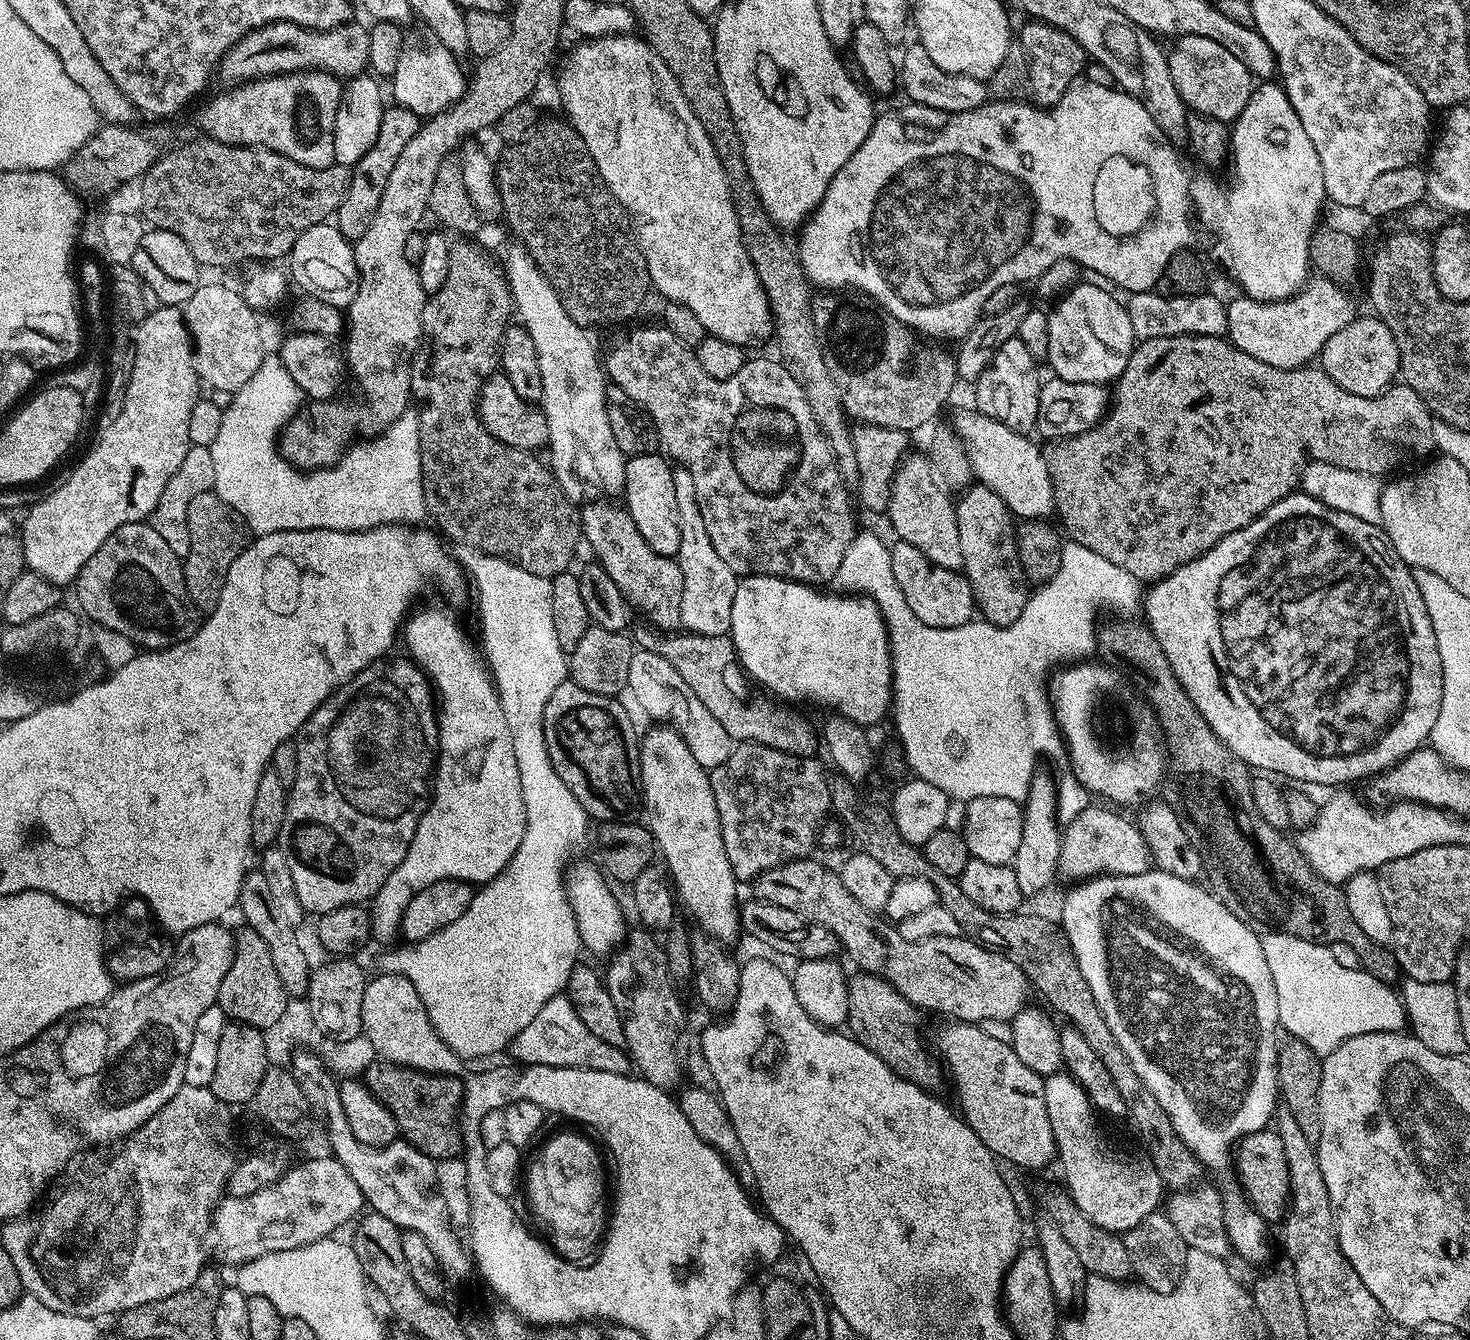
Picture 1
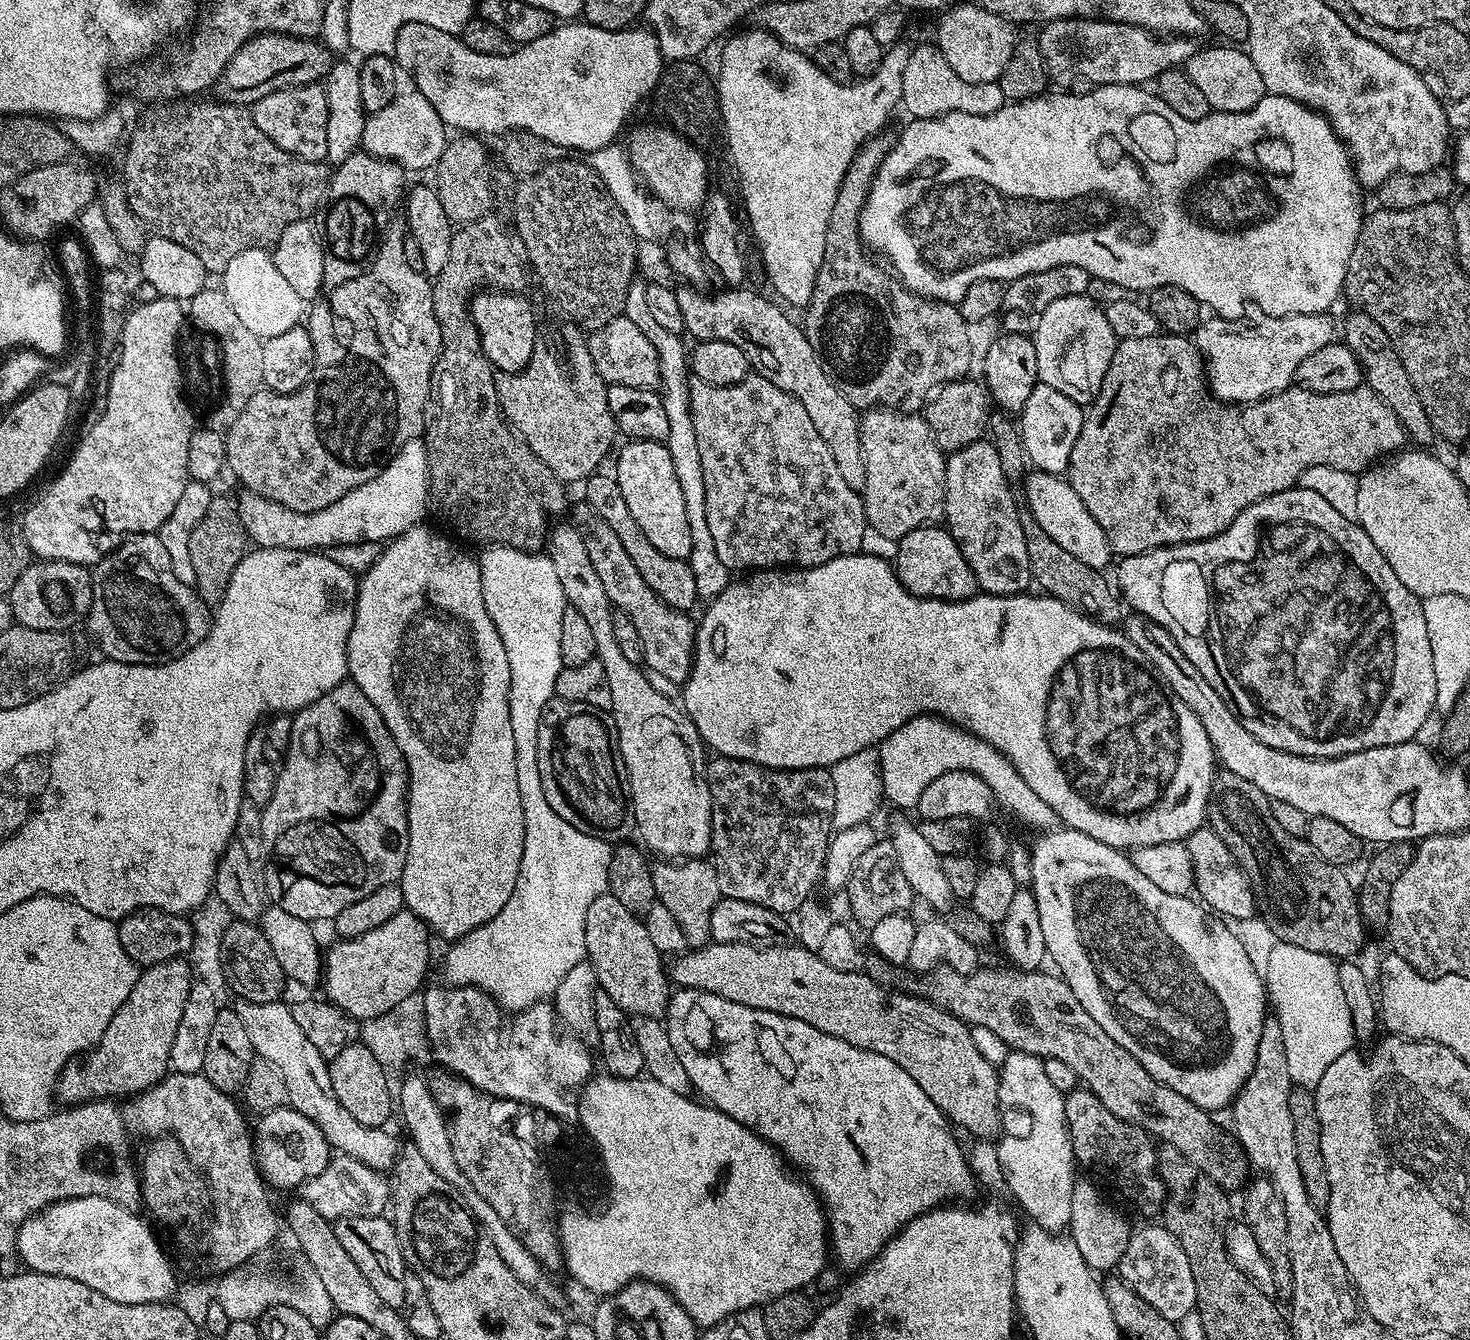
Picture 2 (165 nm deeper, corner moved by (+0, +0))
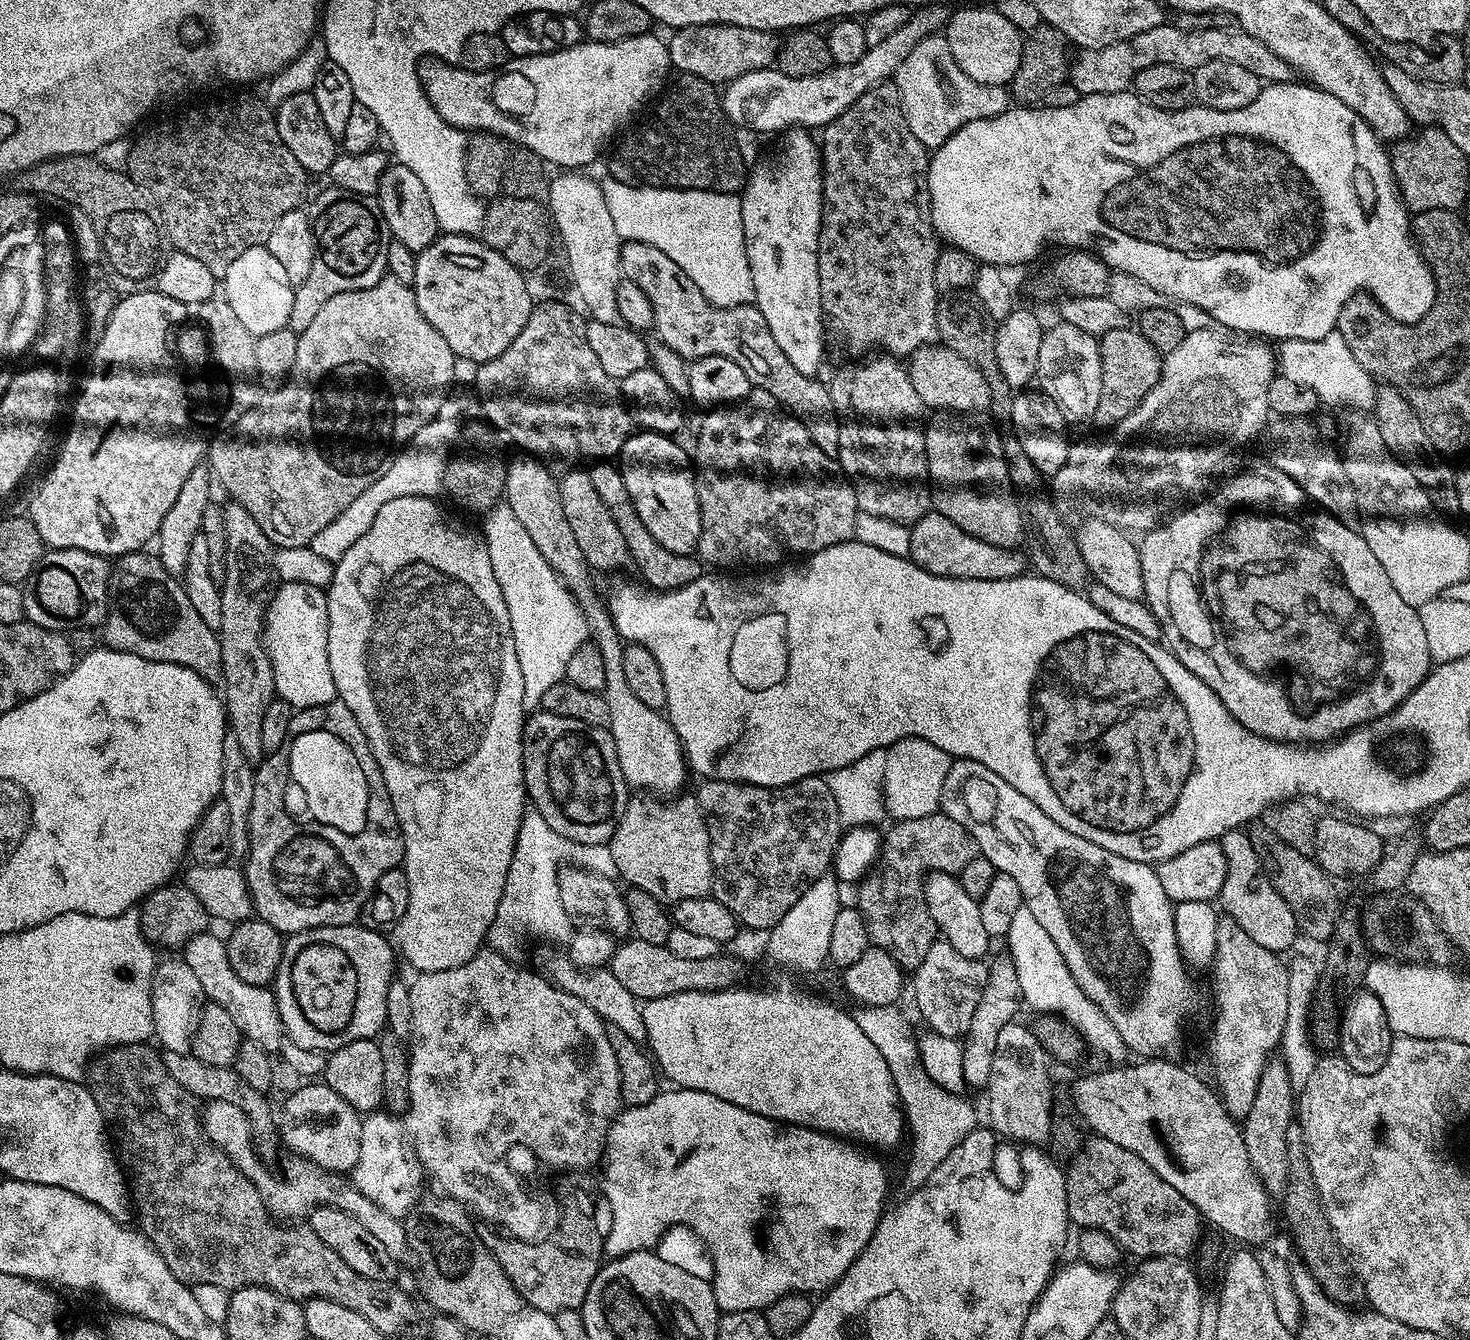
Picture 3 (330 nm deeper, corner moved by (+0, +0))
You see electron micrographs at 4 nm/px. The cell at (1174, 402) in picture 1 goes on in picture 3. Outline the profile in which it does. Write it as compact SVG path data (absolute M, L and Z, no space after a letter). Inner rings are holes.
M1132 326L1110 330L1105 336L1099 337L1099 342L1102 394L1098 397L1098 410L1094 410L1090 420L1100 428L1111 430L1140 405L1146 394L1150 394L1160 377L1162 354L1154 346L1150 346L1144 335Z

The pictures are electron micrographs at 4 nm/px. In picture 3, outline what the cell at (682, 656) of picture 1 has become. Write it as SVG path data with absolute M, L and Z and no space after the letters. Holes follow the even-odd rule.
M590 471L568 472L559 477L562 511L566 514L566 522L574 530L574 538L586 558L588 567L600 572L612 572L615 568L628 568L630 561L626 550L626 541L618 530L614 518L610 518L610 510L606 510L602 498L598 498L598 490L594 490L594 482L590 482Z

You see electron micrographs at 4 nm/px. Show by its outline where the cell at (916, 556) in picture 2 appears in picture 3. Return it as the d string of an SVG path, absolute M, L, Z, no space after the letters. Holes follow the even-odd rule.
M929 510L921 520L911 525L910 559L930 574L959 580L1009 580L1026 572L1023 551L990 546L990 542L966 534L966 530L954 526L950 518L935 510Z

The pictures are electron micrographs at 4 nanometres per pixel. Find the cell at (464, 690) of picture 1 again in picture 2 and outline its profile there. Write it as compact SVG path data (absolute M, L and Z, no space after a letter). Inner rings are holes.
M417 526L387 541L384 553L358 580L354 626L348 635L348 676L359 686L368 701L380 712L394 742L399 746L408 767L408 853L406 866L398 881L404 895L404 907L424 921L433 933L447 942L461 940L470 930L490 922L514 894L518 870L522 866L522 846L526 838L526 822L522 810L522 794L518 790L518 773L514 767L514 734L510 727L510 662L506 662L506 648L486 610L482 598L480 561L475 555L463 552L455 539L447 540L432 528Z

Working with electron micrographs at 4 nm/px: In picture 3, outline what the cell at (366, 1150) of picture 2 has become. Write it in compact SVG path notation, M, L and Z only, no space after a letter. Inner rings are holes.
M211 931L201 932L189 944L184 945L182 958L186 966L194 970L198 982L202 982L205 997L211 1003L226 1009L230 1018L234 1018L240 1033L247 1039L261 1042L285 1039L284 1027L280 1024L280 1015L276 1009L275 991L268 986L242 982L242 978L238 978L230 966L228 946L221 937L213 935Z

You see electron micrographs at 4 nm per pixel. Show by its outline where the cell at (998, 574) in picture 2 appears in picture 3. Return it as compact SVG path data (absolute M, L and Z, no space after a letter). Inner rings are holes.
M944 418L941 424L927 425L924 428L924 449L928 463L928 480L930 481L930 504L954 526L966 530L990 546L1019 549L1025 543L1024 515L1020 512L1020 501L1010 482L1006 458L1002 454L1000 433L991 423L975 424L972 418Z

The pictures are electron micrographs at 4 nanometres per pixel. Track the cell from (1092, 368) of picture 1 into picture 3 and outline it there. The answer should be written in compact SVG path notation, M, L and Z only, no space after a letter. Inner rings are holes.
M1057 322L1053 328L1049 327L1045 331L1042 338L1042 346L1038 346L1038 370L1036 371L1035 383L1038 385L1039 391L1045 392L1055 404L1064 411L1065 417L1069 421L1072 420L1085 420L1087 421L1094 414L1094 410L1098 410L1098 397L1102 394L1102 358L1100 357L1100 342L1099 339L1090 334L1086 334L1086 330L1078 330L1077 326L1070 325L1065 322Z

